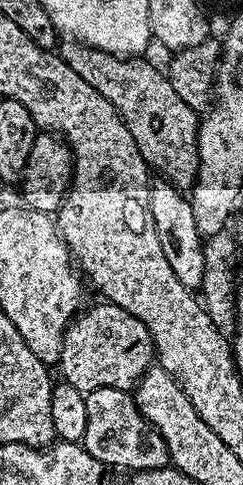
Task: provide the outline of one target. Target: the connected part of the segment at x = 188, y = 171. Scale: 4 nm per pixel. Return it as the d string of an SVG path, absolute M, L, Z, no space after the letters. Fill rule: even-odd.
M69 38L60 44L62 61L92 90L96 90L116 111L128 126L128 134L136 142L136 150L144 158L147 169L153 170L159 177L183 190L194 187L198 176L198 125L200 116L172 90L172 82L165 71L157 72L146 58L114 56L98 48L89 48ZM155 168L155 169L154 169ZM158 171L158 172L156 172Z

